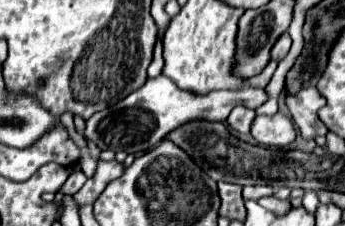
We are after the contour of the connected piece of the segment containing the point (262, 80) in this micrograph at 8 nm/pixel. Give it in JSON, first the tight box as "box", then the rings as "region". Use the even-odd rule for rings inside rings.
{"box":[248,59,278,89],"region":[[[271,59],[260,74],[248,79],[249,85],[255,88],[263,88],[263,89],[266,88],[277,66],[278,66],[277,61]]]}

